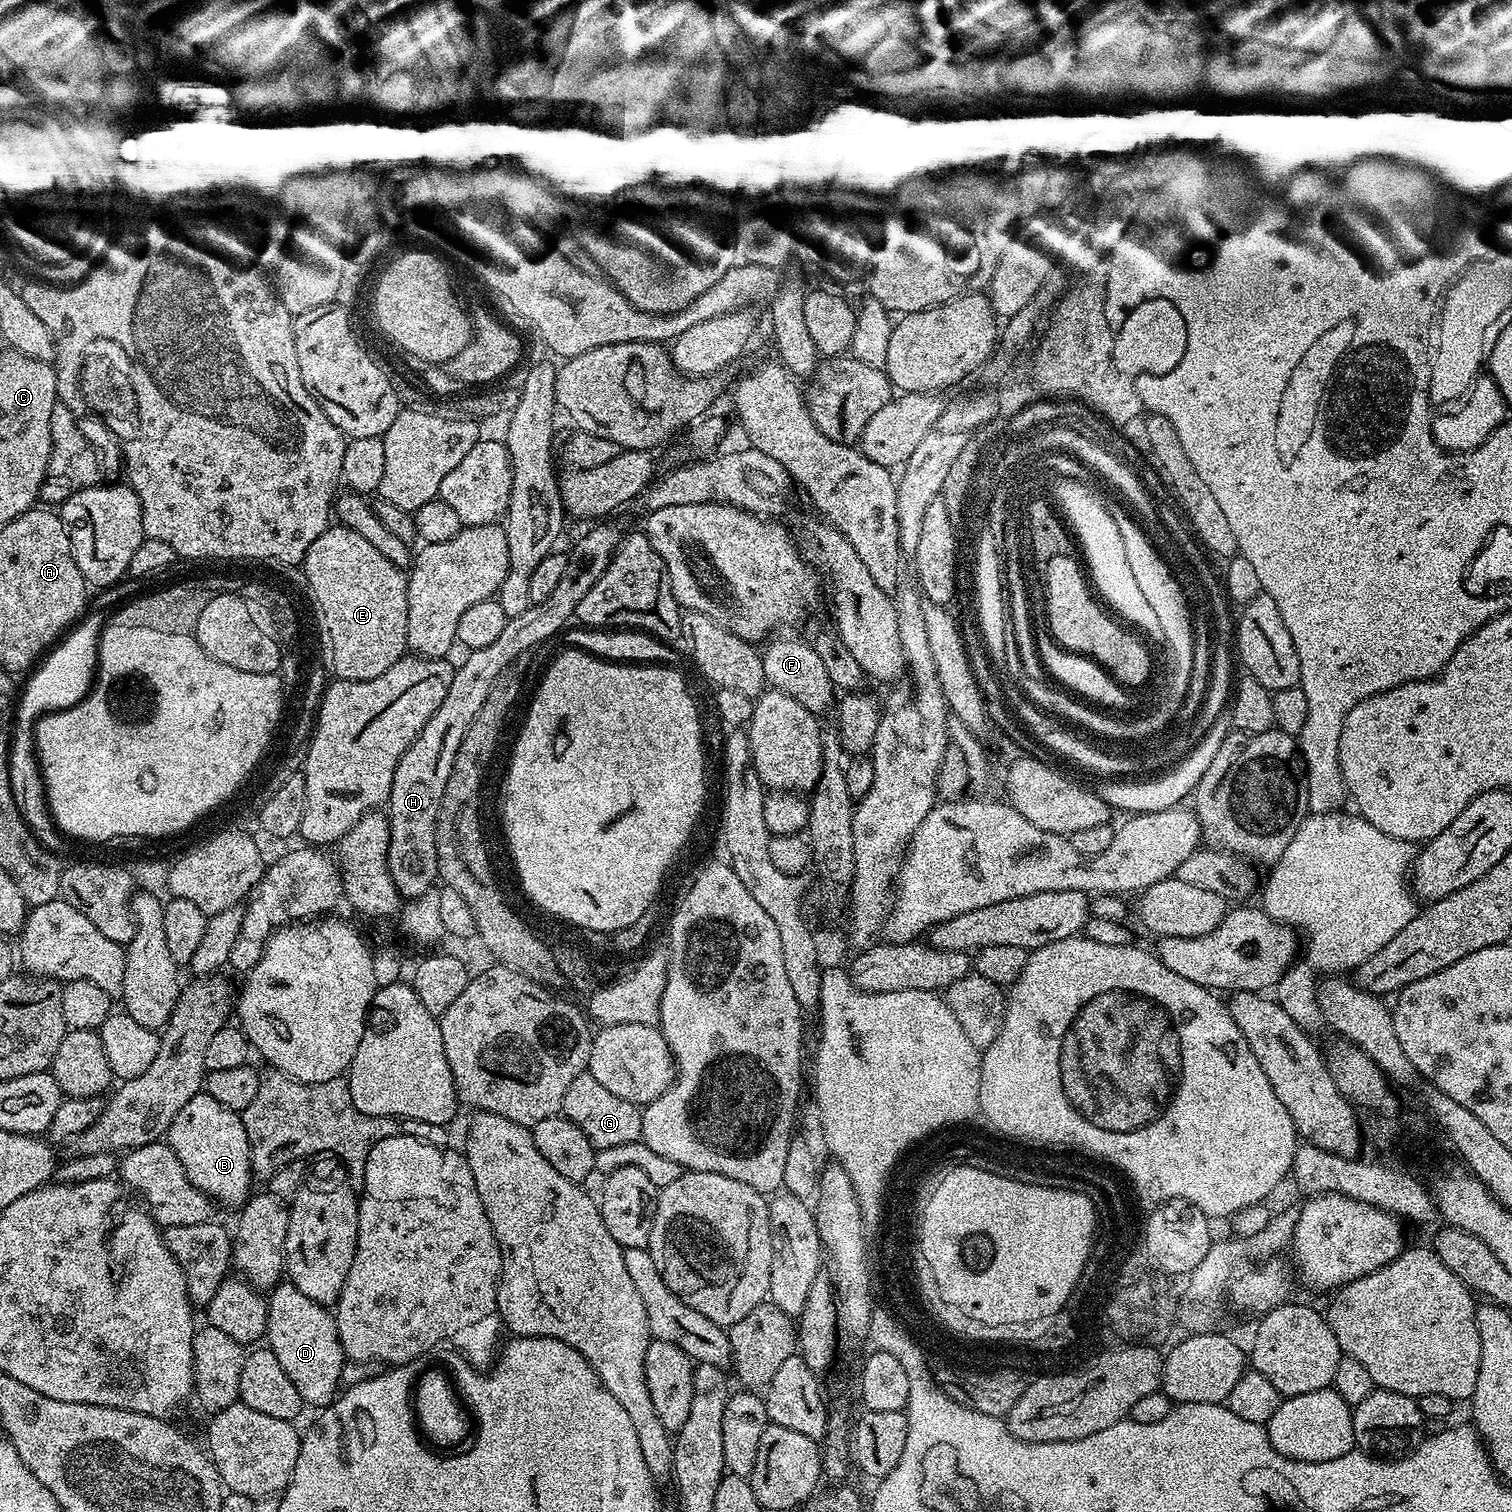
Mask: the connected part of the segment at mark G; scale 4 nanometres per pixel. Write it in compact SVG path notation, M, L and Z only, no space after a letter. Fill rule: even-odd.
M584 1071L570 1082L566 1090L566 1098L562 1098L562 1115L586 1134L597 1150L610 1146L626 1146L626 1142L634 1142L642 1137L642 1118L644 1113L641 1105L630 1102L626 1098L618 1098L611 1090L606 1090L598 1078Z

